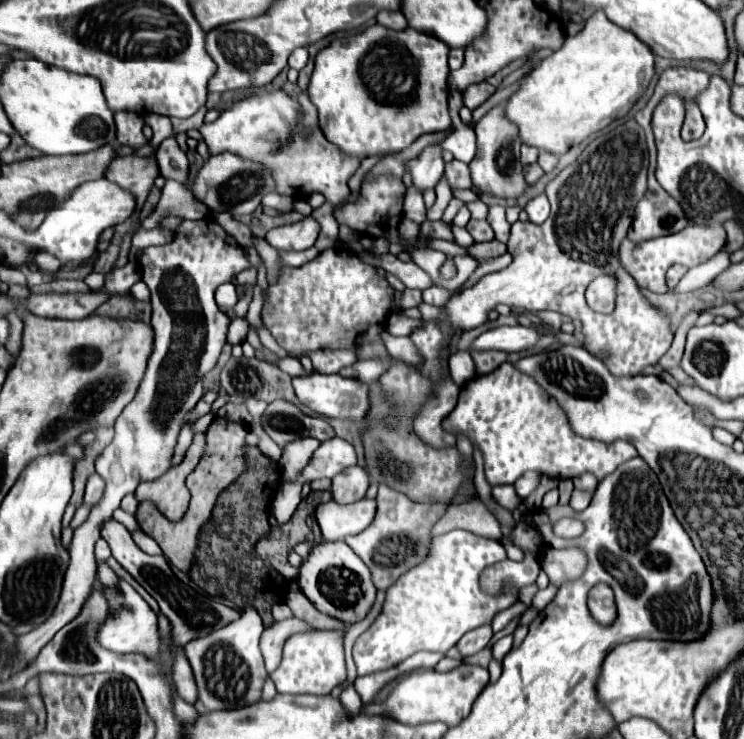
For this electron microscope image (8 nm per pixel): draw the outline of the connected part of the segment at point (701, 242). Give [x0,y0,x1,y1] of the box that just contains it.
[618,223,726,293]

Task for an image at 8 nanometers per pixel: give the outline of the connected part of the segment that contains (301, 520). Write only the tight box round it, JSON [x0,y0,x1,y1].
[256,495,322,579]

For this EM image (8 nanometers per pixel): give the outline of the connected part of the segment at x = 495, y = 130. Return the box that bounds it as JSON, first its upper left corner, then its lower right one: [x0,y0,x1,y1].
[470,105,528,199]

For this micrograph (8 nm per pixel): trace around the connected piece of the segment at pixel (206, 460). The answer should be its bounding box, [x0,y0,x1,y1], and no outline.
[136,417,250,575]

